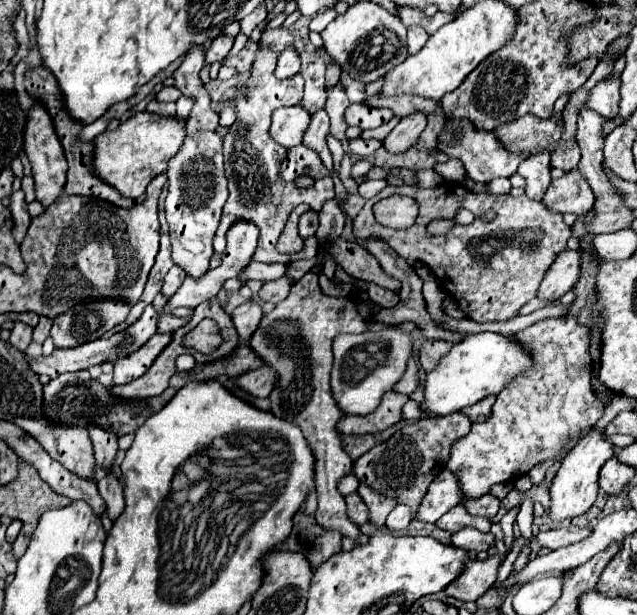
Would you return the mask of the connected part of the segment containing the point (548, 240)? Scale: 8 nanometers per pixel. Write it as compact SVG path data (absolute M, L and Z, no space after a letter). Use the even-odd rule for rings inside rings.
M441 183L435 189L417 189L417 187L409 187L409 185L387 185L379 195L375 195L373 199L369 199L365 203L365 207L361 209L361 213L353 219L353 235L355 239L363 239L363 237L383 237L391 249L395 249L395 253L399 253L405 259L411 261L423 261L431 267L435 279L443 285L443 289L455 297L461 313L465 313L465 317L477 321L477 323L487 323L487 321L507 321L517 317L519 309L531 301L533 297L537 297L539 285L543 281L545 271L549 269L549 265L553 263L555 255L559 251L563 251L567 247L567 239L571 235L571 227L565 225L563 217L555 211L551 211L547 205L543 205L541 201L533 201L527 195L523 197L513 197L513 195L489 195L489 193L473 193L465 187L461 187L459 183ZM391 195L409 195L415 197L419 203L419 215L417 221L409 227L409 229L389 229L383 227L375 221L373 217L373 205L379 199L391 197ZM459 209L467 209L475 215L475 221L469 225L455 225L455 229L443 237L429 237L425 233L425 225L433 219L455 219ZM483 213L495 213L493 221L485 221L479 215Z

